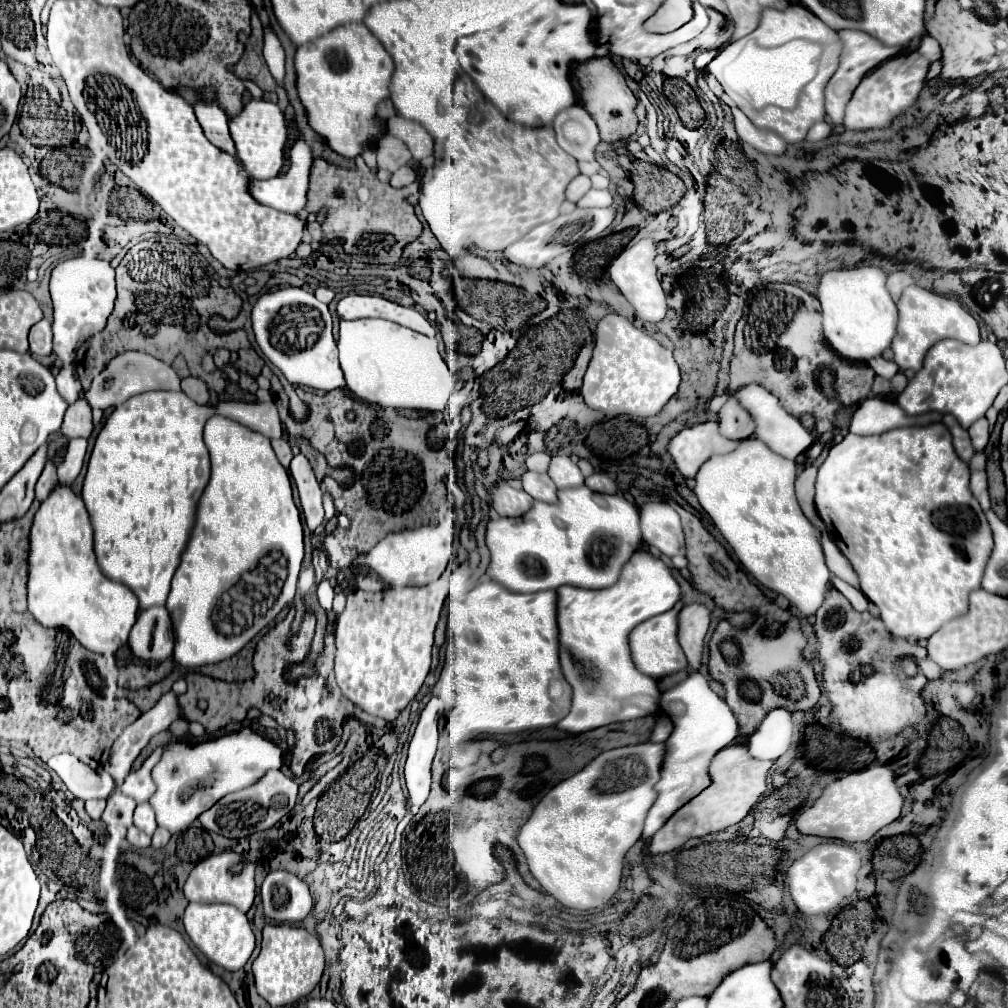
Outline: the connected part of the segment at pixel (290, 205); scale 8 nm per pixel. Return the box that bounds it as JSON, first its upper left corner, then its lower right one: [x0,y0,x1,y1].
[249,138,313,214]

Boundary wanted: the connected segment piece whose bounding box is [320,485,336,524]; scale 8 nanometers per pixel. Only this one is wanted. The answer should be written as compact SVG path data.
M320 485L321 491L323 492L323 507L325 511L325 524L335 516L336 509L334 506L333 498L329 494L325 485Z

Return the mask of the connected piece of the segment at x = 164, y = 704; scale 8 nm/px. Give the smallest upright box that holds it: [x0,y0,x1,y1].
[107,692,177,786]

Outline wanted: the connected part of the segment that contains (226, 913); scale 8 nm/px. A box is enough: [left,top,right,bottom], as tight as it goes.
[183,904,255,972]

